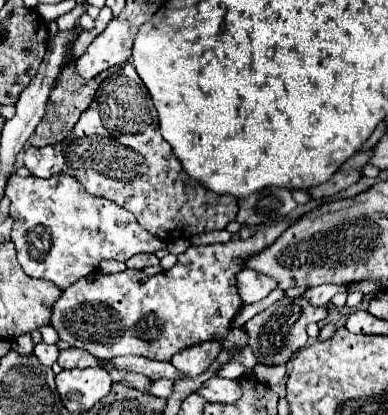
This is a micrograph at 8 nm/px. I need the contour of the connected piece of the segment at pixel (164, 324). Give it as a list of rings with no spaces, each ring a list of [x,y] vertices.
[[[282,220],[278,224],[270,224],[270,226],[264,226],[260,228],[252,238],[248,240],[230,240],[226,244],[208,244],[208,246],[190,246],[184,254],[180,254],[178,262],[174,268],[162,272],[162,274],[156,274],[156,276],[146,276],[144,272],[138,272],[138,270],[124,270],[124,272],[118,272],[118,274],[100,274],[100,272],[92,272],[84,278],[80,278],[78,282],[74,282],[70,288],[66,288],[62,294],[60,294],[60,300],[54,302],[52,306],[52,318],[50,318],[50,324],[52,328],[58,332],[58,338],[68,342],[70,346],[74,348],[82,348],[86,352],[90,352],[92,356],[96,358],[102,358],[102,360],[108,360],[108,358],[116,358],[116,356],[130,356],[130,354],[136,354],[136,356],[144,356],[144,358],[152,358],[152,360],[170,360],[176,352],[188,348],[188,346],[194,346],[194,344],[200,344],[200,342],[206,342],[206,340],[222,340],[228,332],[230,332],[230,322],[232,318],[238,314],[238,310],[242,308],[242,300],[238,296],[238,290],[236,290],[236,272],[240,272],[244,268],[244,258],[250,258],[254,254],[258,254],[260,250],[268,248],[292,222],[296,220]]]

